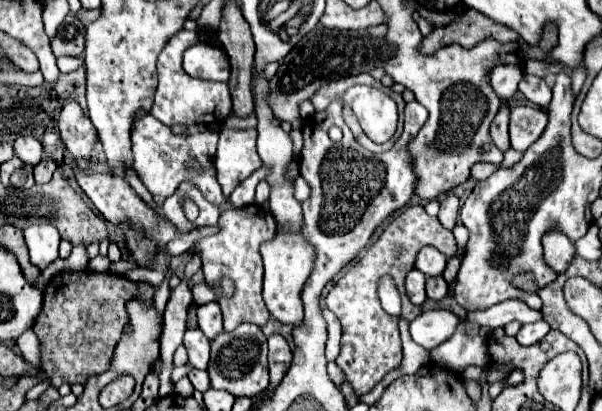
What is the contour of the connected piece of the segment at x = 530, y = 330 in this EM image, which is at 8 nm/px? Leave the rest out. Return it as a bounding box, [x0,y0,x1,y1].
[516,320,550,346]

